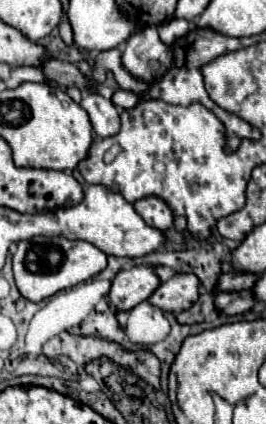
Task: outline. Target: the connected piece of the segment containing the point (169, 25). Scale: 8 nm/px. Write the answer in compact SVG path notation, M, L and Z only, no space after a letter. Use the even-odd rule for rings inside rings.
M172 18L164 24L158 26L158 34L160 34L160 40L164 44L174 44L178 38L186 36L190 30L194 30L196 24L190 22L190 20L180 20L180 18Z

